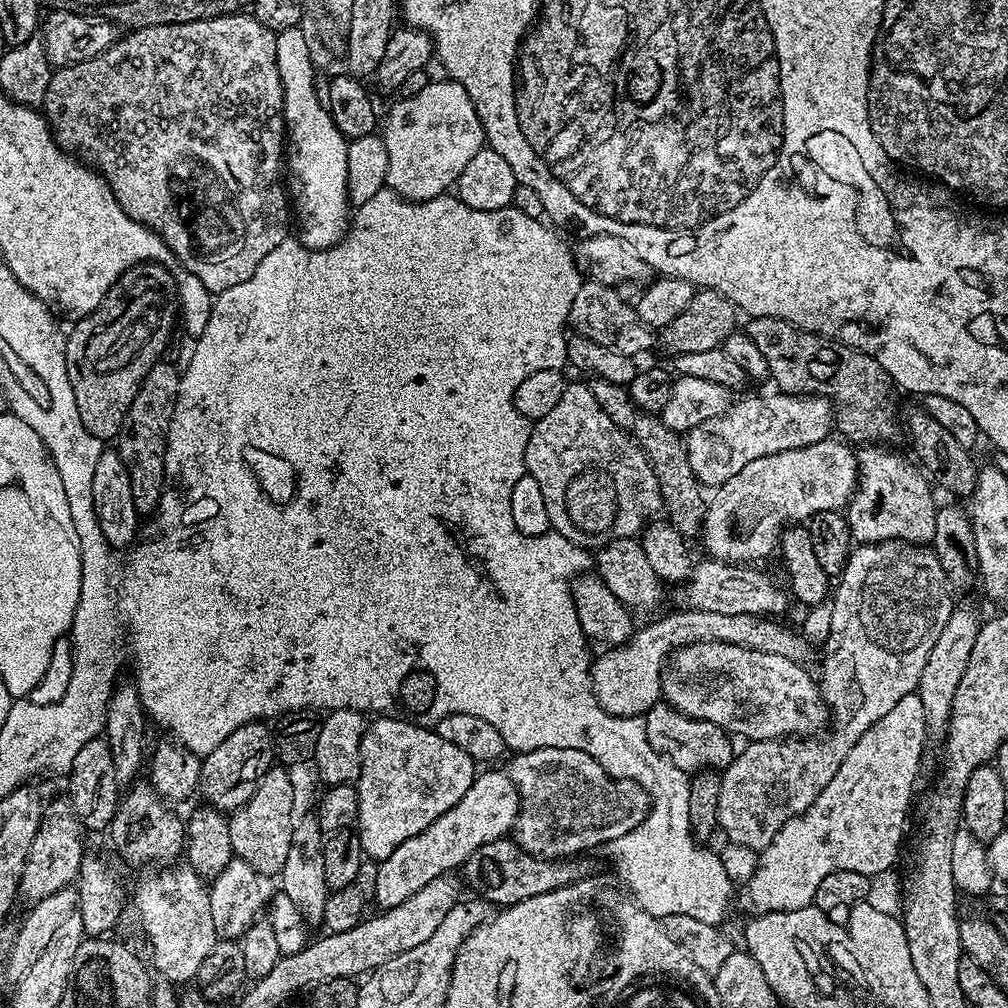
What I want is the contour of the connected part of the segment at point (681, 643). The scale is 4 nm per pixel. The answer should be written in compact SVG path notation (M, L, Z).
M684 608L680 612L672 612L669 616L664 616L661 620L656 620L653 624L648 624L644 629L633 631L632 639L625 644L618 644L609 647L607 650L595 657L592 661L592 692L596 696L596 705L604 712L609 712L615 716L639 716L643 717L645 712L649 712L653 706L661 703L662 692L659 687L648 688L652 680L648 675L656 672L660 668L660 663L669 659L670 653L678 648L685 648L687 644L697 644L713 640L714 642L726 642L727 644L741 644L750 650L762 650L766 654L779 654L782 658L803 661L804 655L810 652L810 647L803 640L799 631L791 632L788 628L783 628L780 624L775 624L775 619L766 616L755 616L754 614L714 614L713 612L703 612L697 608Z

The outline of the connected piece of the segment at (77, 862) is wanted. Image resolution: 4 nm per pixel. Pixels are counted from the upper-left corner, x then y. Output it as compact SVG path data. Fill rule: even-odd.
M63 799L52 800L49 804L47 801L43 805L38 834L34 834L34 842L30 842L30 854L26 854L26 866L22 870L19 891L19 895L23 899L25 896L28 902L50 898L50 894L75 885L80 875L86 851L85 833L79 818L74 814L71 799Z

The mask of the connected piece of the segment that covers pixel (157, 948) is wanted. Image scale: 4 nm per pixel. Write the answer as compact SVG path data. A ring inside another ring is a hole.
M184 862L153 872L156 872L153 876L142 877L136 888L136 912L152 947L150 964L165 976L161 976L165 981L184 986L180 984L195 981L198 966L206 962L206 954L210 954L218 939L210 914L208 888L199 874Z

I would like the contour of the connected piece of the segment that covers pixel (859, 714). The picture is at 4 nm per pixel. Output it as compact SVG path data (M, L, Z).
M885 540L853 547L848 565L838 577L837 584L840 585L837 588L835 585L831 597L834 612L830 636L822 647L824 661L820 664L820 676L818 672L820 696L828 707L830 727L819 738L753 740L745 743L745 748L741 752L739 749L728 764L732 768L732 780L721 787L718 794L718 828L744 848L762 850L770 846L770 842L774 842L774 834L778 834L786 822L801 816L814 798L822 794L830 778L838 774L838 766L842 766L846 754L854 750L858 738L862 738L862 734L866 734L878 718L886 718L886 714L890 714L902 698L913 695L919 689L926 658L930 658L930 650L934 650L938 634L942 634L946 622L950 622L954 607L954 592L939 558L931 547L922 544Z

